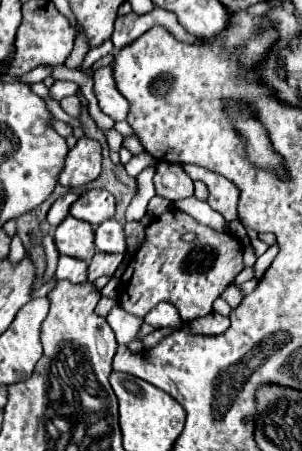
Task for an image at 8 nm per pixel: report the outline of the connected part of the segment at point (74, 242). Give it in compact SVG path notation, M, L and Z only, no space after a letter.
M67 216L55 230L55 244L59 254L65 254L77 260L89 262L89 258L93 258L95 254L93 240L95 240L95 232L91 224L81 222L73 216Z

